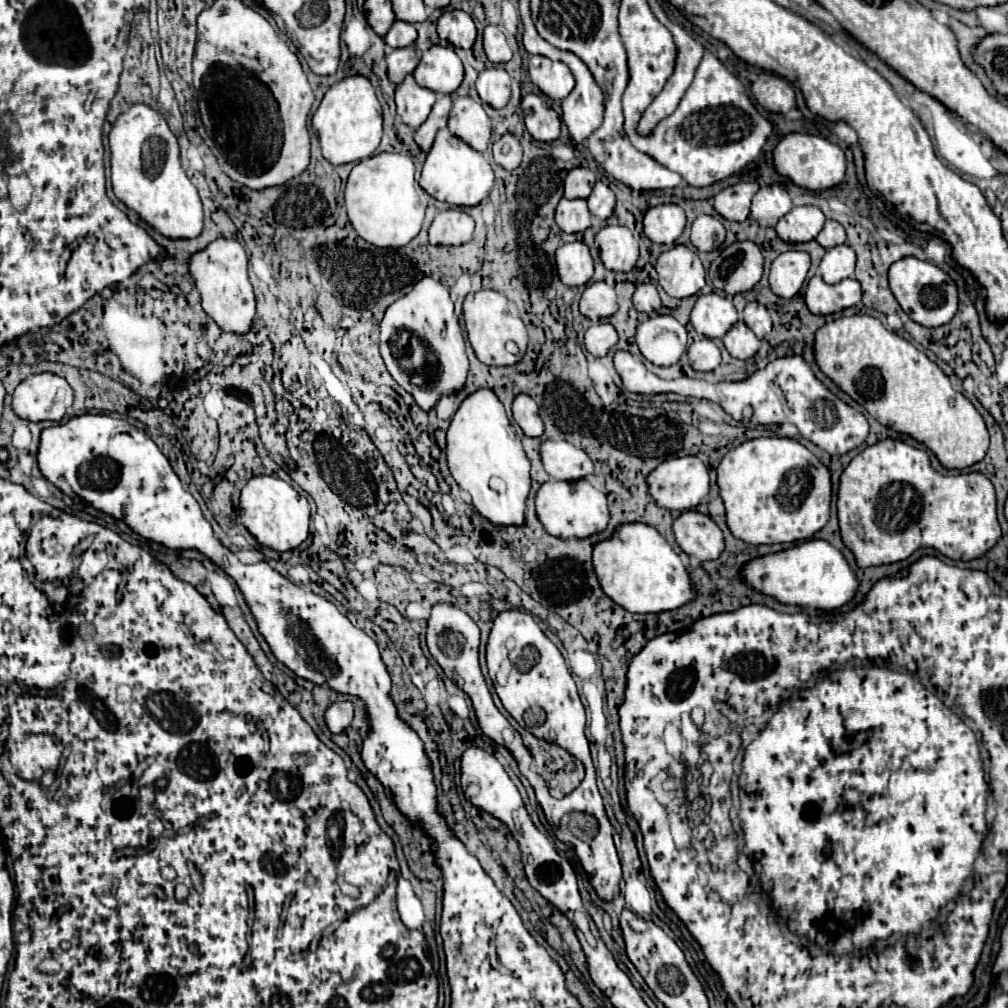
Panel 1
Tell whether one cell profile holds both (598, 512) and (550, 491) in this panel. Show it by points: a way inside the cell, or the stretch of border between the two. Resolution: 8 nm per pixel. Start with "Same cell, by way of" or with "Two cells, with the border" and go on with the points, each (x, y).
Same cell, by way of (572, 509)

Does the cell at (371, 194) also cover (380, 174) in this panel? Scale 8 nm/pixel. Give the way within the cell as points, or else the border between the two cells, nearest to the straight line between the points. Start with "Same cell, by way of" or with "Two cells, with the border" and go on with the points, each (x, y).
Same cell, by way of (380, 185)

